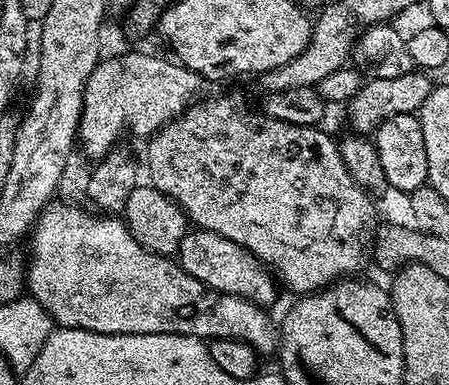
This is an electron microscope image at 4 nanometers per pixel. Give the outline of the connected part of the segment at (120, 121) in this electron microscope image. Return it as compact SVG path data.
M127 51L124 55L100 58L85 85L77 138L78 146L83 146L91 161L98 161L110 153L116 146L118 139L115 138L122 131L150 137L200 98L200 74L168 59L146 55L143 51Z

